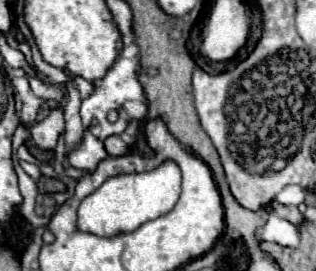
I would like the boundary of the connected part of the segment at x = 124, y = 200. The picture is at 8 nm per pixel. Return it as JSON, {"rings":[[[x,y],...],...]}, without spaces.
{"rings":[[[164,162],[162,166],[140,174],[114,176],[108,178],[96,192],[82,200],[78,208],[78,230],[96,236],[130,234],[144,222],[170,212],[178,198],[180,198],[180,170],[174,162]]]}

